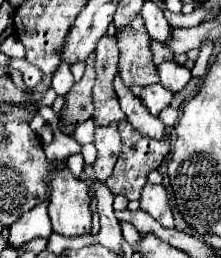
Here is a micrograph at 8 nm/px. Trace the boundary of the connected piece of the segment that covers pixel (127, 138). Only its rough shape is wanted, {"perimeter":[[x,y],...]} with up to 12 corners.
{"perimeter":[[119,121],[122,149],[106,186],[140,200],[148,174],[170,152]]}

